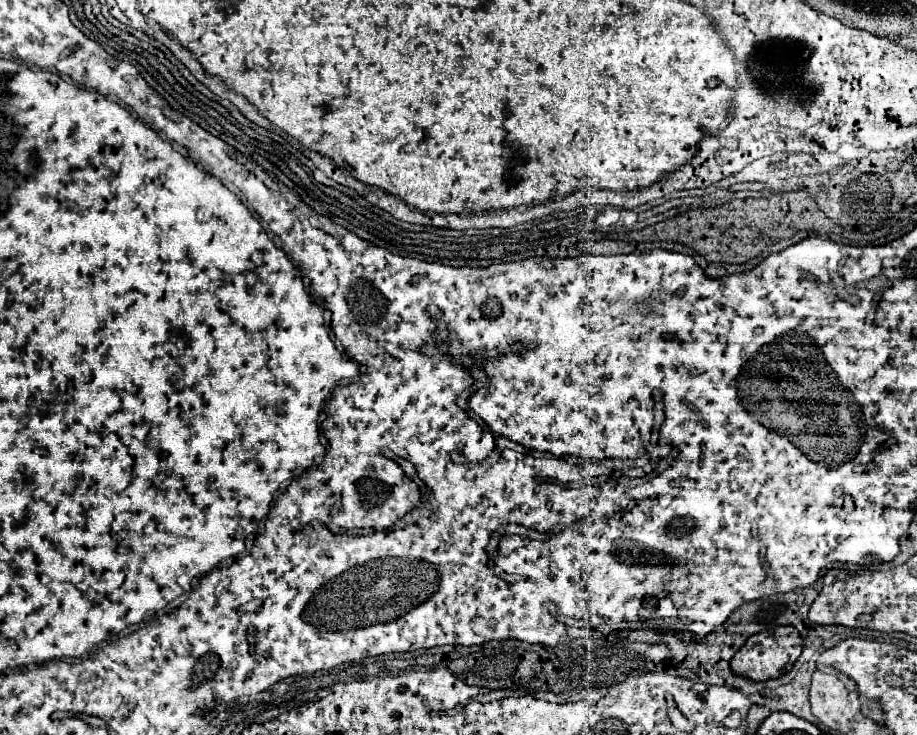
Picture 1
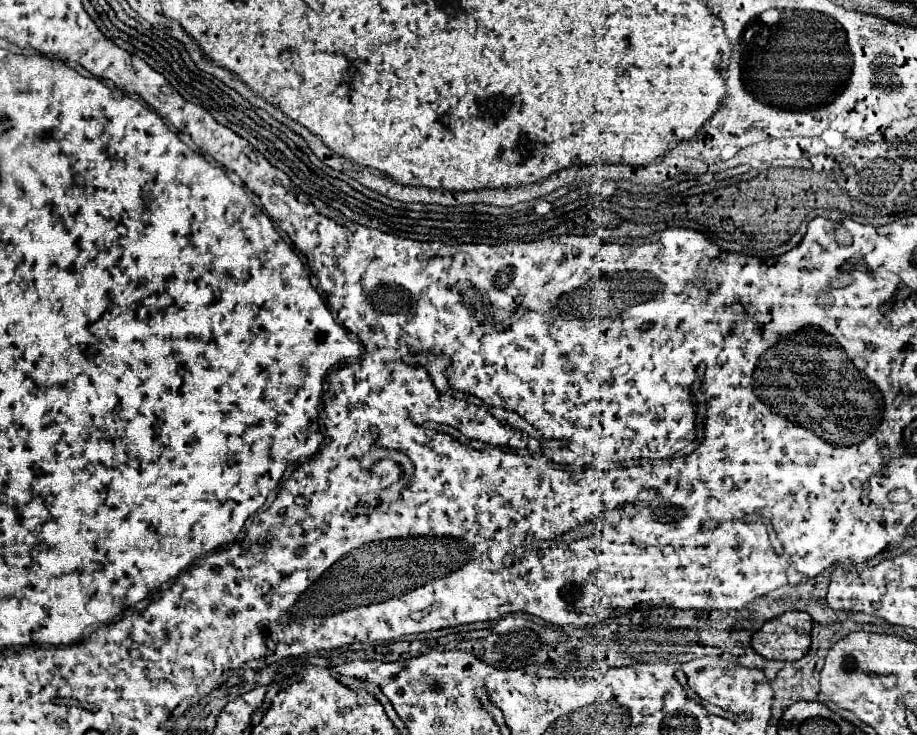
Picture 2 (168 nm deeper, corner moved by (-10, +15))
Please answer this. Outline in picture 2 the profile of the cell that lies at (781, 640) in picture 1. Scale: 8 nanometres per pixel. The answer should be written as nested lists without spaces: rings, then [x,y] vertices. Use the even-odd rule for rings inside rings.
[[[787,611],[767,621],[751,639],[755,653],[773,661],[797,661],[811,645],[811,617],[803,611]]]

